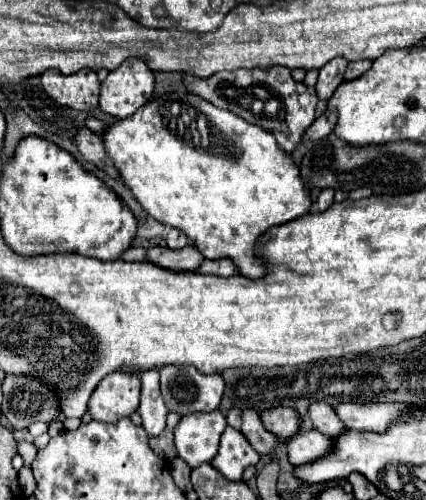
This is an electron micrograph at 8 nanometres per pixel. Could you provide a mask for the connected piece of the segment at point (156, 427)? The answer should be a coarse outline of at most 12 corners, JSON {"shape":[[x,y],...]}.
{"shape":[[159,372],[141,374],[141,414],[149,436],[165,430],[167,408]]}

